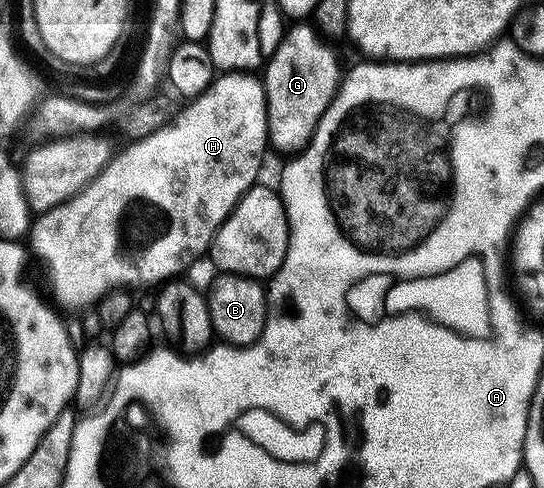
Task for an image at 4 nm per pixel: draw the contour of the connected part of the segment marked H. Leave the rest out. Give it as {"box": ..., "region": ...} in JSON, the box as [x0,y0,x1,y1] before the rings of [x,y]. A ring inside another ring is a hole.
{"box":[29,72,269,310],"region":[[[228,72],[216,75],[211,85],[188,104],[191,104],[188,108],[187,105],[180,107],[179,115],[172,122],[164,125],[163,128],[149,134],[143,140],[128,143],[128,148],[124,152],[116,151],[106,166],[100,170],[99,175],[86,188],[80,190],[71,200],[42,213],[36,219],[39,221],[36,224],[34,221],[30,225],[29,241],[31,240],[32,246],[35,247],[36,254],[47,263],[47,272],[51,275],[51,288],[61,303],[68,304],[71,308],[83,310],[94,305],[105,293],[123,290],[131,286],[127,284],[155,284],[154,286],[159,286],[178,277],[202,252],[204,255],[210,249],[211,242],[215,239],[217,230],[225,222],[225,218],[229,218],[229,214],[237,206],[237,202],[242,196],[255,187],[260,179],[259,167],[263,164],[263,155],[269,152],[267,99],[265,98],[262,79],[258,75],[246,72]]]}

